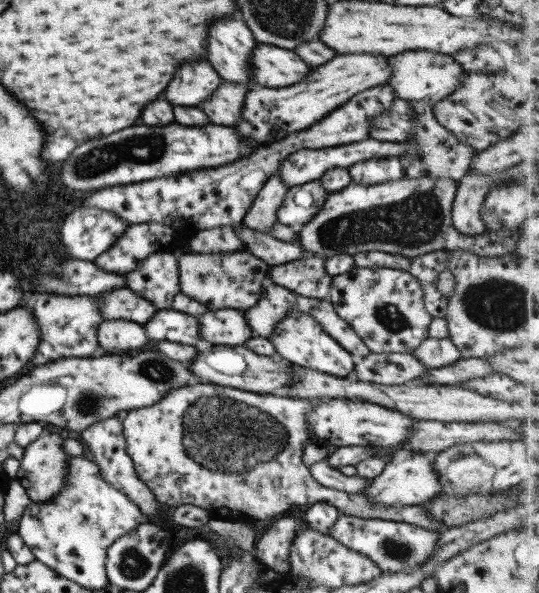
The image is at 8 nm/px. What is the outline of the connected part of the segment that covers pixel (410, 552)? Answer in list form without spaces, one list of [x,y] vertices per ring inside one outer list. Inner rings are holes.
[[[341,514],[327,535],[346,545],[350,550],[368,556],[382,572],[390,571],[398,574],[398,571],[410,572],[412,567],[428,561],[440,539],[440,533],[442,529],[426,530],[414,524],[395,520],[365,519]]]

